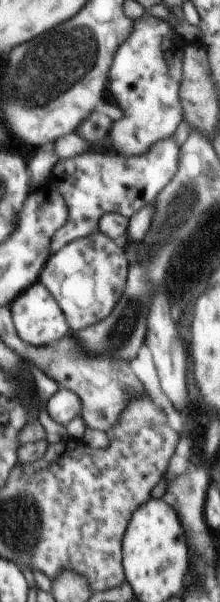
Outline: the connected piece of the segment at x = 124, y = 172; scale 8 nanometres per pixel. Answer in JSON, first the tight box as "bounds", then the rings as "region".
{"bounds":[49,138,180,253],"region":[[[174,138],[157,141],[143,155],[123,157],[123,155],[107,155],[107,153],[89,152],[79,157],[61,159],[53,167],[53,175],[57,189],[67,203],[69,219],[63,229],[55,232],[49,245],[50,253],[57,253],[68,243],[79,238],[97,233],[97,225],[103,213],[121,213],[123,217],[135,215],[147,203],[153,204],[163,188],[177,173],[180,159],[180,147]]]}

